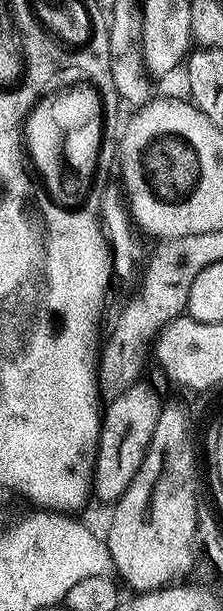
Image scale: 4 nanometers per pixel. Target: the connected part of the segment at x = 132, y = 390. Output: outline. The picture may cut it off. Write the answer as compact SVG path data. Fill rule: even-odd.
M134 383L123 390L119 399L104 406L101 419L101 435L97 438L97 460L95 462L95 497L108 503L116 503L133 482L133 477L143 463L145 453L151 444L149 433L152 432L156 418L155 390L147 390L139 383Z

